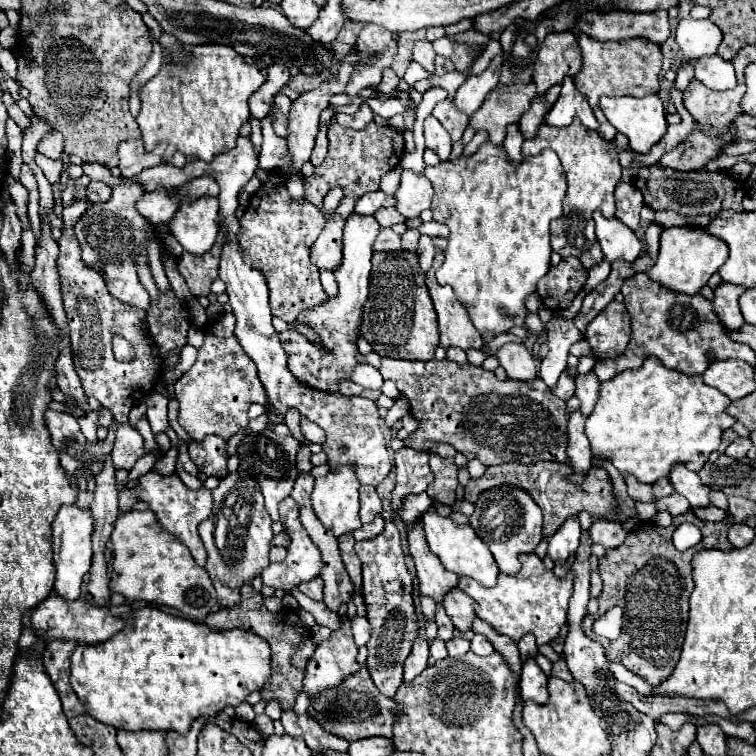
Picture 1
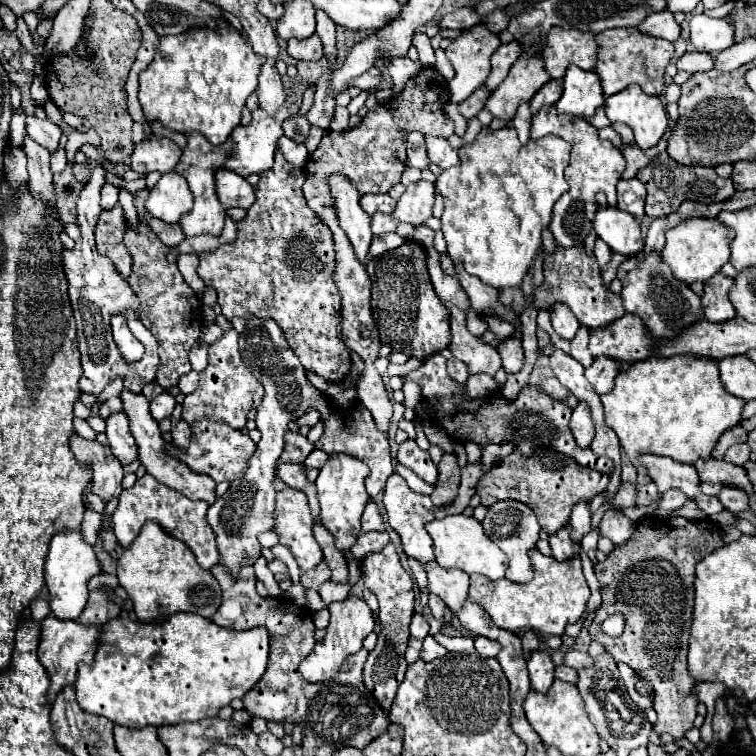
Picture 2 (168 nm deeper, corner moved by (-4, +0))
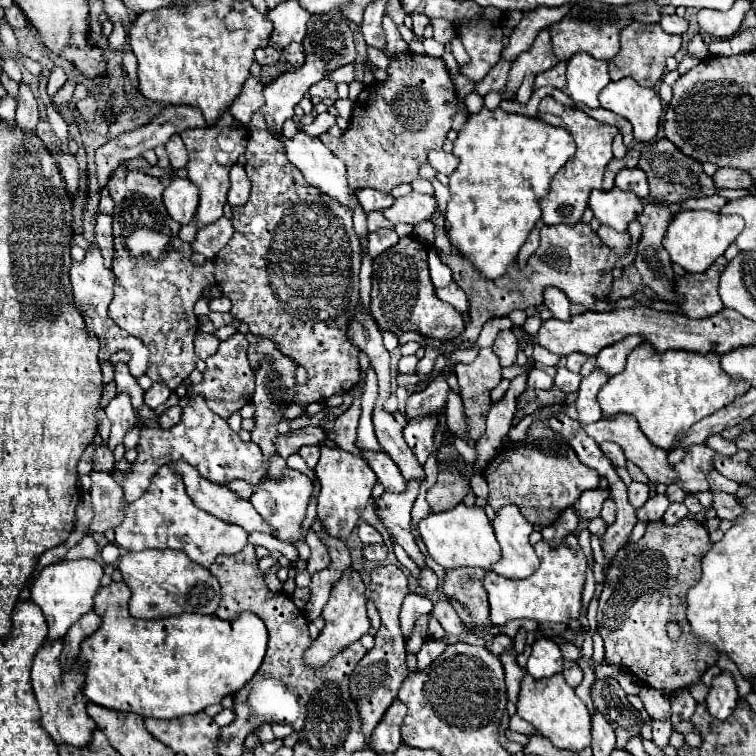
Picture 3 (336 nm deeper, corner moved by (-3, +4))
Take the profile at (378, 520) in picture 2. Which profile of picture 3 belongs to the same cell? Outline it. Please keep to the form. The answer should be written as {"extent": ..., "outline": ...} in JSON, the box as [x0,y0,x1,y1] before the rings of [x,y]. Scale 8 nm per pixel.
{"extent":[358,523,382,545],"outline":[[[362,523],[362,525],[358,527],[358,535],[360,535],[360,541],[362,541],[364,545],[382,543],[382,535],[380,535],[374,527],[370,527],[368,523]]]}

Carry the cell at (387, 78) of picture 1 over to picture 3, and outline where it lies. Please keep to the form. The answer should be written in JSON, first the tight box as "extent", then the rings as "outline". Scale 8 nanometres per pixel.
{"extent":[330,65,354,83],"outline":[[[346,65],[346,67],[338,67],[336,71],[330,73],[330,79],[334,83],[350,83],[354,79],[354,65]]]}

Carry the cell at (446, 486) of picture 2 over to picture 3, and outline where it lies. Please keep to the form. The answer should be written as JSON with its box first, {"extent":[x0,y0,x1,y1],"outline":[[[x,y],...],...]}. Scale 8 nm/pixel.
{"extent":[426,443,472,513],"outline":[[[452,443],[442,445],[436,453],[438,461],[438,481],[426,493],[426,501],[434,513],[442,513],[452,509],[454,505],[462,503],[462,499],[472,491],[470,465],[460,457]]]}

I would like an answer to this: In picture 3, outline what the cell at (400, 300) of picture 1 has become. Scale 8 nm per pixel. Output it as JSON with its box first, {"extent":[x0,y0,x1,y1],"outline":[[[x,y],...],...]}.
{"extent":[372,237,464,341],"outline":[[[402,237],[392,249],[374,259],[372,275],[372,317],[382,331],[402,335],[404,331],[418,331],[424,337],[440,341],[454,339],[464,331],[462,315],[448,303],[440,301],[430,281],[426,255],[428,247],[418,237]]]}

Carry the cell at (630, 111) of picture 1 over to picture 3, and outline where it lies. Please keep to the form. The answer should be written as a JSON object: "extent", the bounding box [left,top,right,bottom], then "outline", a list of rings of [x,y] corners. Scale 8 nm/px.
{"extent":[600,77,664,141],"outline":[[[628,77],[612,81],[600,93],[600,105],[626,117],[634,127],[634,139],[652,141],[656,137],[664,109],[654,89],[636,85],[636,81]]]}

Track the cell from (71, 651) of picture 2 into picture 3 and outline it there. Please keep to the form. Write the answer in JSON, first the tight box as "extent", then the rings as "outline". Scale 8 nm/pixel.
{"extent":[32,641,96,747],"outline":[[[46,641],[34,657],[32,665],[32,687],[36,693],[36,701],[40,707],[40,725],[48,731],[48,735],[56,741],[56,745],[72,745],[86,747],[92,741],[92,733],[96,731],[96,723],[86,713],[86,697],[82,695],[84,683],[84,665],[76,663],[68,673],[60,669],[60,653],[62,641],[50,643]]]}

